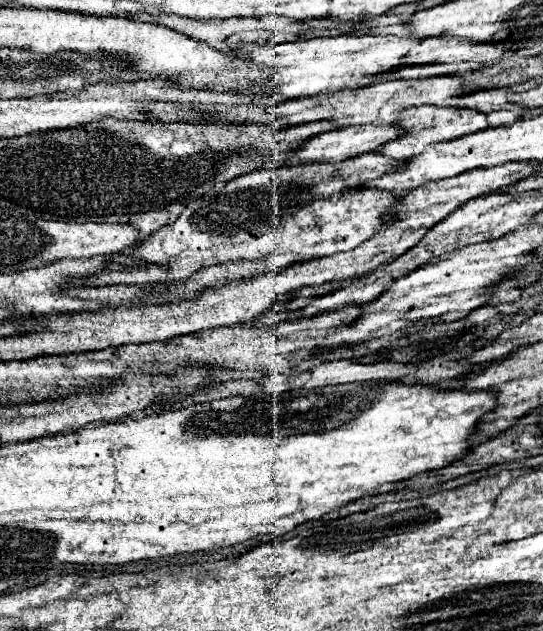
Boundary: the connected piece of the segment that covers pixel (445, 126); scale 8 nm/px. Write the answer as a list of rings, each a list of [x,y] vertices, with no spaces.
[[[420,106],[420,108],[412,108],[412,110],[404,110],[402,112],[402,120],[398,122],[406,134],[384,144],[380,148],[380,154],[390,156],[390,158],[398,158],[398,160],[410,160],[414,154],[420,154],[426,146],[434,144],[434,142],[448,142],[454,138],[462,138],[466,134],[474,134],[478,130],[486,130],[488,128],[488,120],[482,112],[478,110],[466,110],[466,108],[438,108],[438,106]]]

